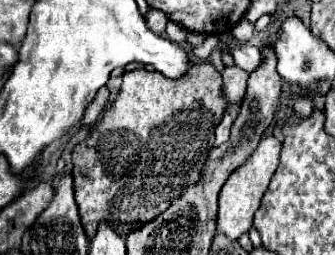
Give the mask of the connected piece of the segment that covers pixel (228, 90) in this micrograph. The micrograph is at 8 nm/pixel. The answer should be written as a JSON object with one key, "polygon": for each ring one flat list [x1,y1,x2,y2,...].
{"polygon":[[226,67,222,71,224,99,228,101,228,105,242,101,244,93,246,93,246,81,248,81,248,73,242,71,240,67]]}

